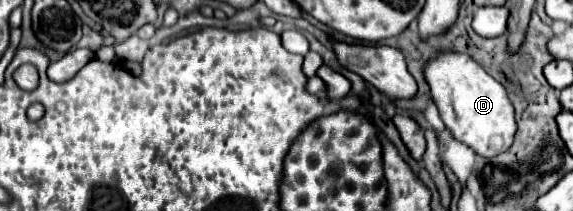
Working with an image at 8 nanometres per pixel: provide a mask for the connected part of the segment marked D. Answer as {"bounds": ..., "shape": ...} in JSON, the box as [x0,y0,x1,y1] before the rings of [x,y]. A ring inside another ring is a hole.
{"bounds":[423,52,517,158],"shape":[[[437,52],[437,56],[427,60],[423,74],[431,88],[431,98],[439,108],[439,116],[455,140],[471,146],[485,158],[493,158],[511,146],[517,130],[513,106],[505,88],[475,64],[475,60],[461,52]]]}

